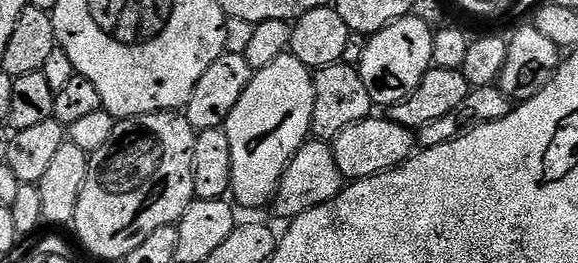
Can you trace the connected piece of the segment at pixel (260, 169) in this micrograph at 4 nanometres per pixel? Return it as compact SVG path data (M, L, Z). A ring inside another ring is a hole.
M289 52L277 56L273 64L252 73L249 88L241 92L241 100L237 100L237 108L229 112L229 120L225 127L229 136L229 153L233 156L230 197L240 207L263 206L266 202L268 205L274 199L285 168L293 160L295 153L303 147L303 143L312 137L314 99L315 80L312 71Z

